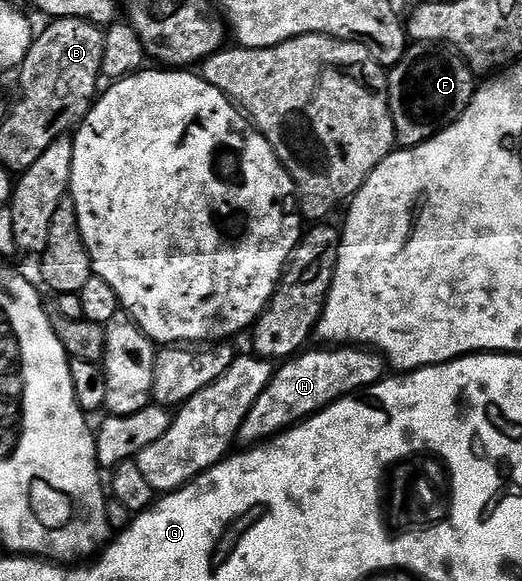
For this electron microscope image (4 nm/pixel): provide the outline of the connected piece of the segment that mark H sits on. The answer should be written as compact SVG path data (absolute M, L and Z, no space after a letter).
M319 345L316 348L316 351L304 350L286 360L276 370L269 385L265 385L265 393L261 393L257 401L253 401L253 409L249 409L245 421L241 421L237 436L240 448L258 447L259 444L305 422L309 416L324 411L338 399L366 391L368 387L385 378L384 356L374 349L358 345Z

